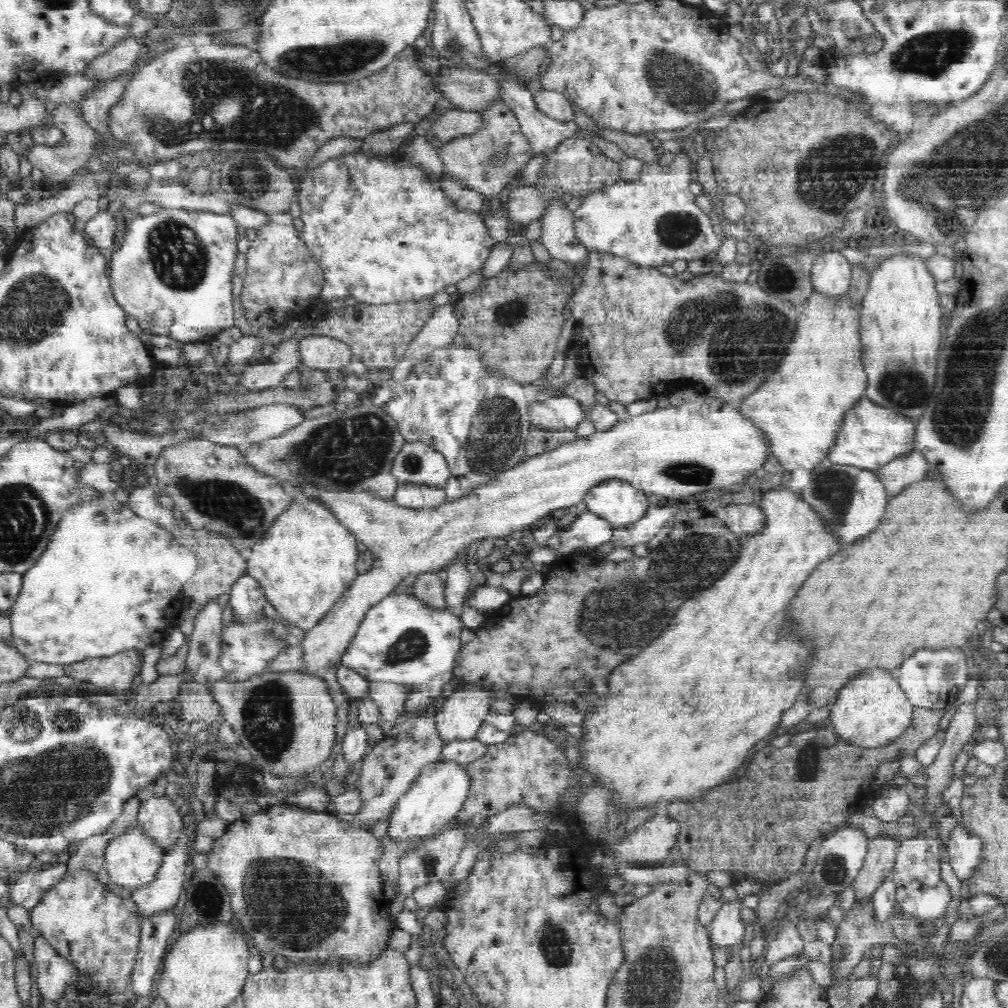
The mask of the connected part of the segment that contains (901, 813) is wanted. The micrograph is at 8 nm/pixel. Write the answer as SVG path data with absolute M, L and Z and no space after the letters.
M888 789L872 802L873 812L882 822L894 822L908 820L908 808L910 808L910 796L902 789Z

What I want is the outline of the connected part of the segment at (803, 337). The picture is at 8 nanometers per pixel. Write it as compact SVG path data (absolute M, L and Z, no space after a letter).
M813 292L799 312L798 327L784 360L778 369L754 394L740 403L740 409L752 417L770 437L772 454L788 471L796 468L812 470L828 461L832 448L838 442L840 430L847 415L856 408L866 393L868 375L862 362L861 340L859 337L859 312L854 310L850 299L831 302Z

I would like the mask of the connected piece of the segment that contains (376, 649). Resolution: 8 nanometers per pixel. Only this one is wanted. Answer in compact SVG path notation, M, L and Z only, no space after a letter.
M388 595L365 612L363 620L356 627L356 632L344 651L341 666L368 682L418 683L418 690L408 698L406 712L409 716L424 716L432 712L434 698L442 694L444 684L454 677L456 658L463 646L460 634L464 628L460 617L452 616L447 610L430 610L420 605L414 596Z

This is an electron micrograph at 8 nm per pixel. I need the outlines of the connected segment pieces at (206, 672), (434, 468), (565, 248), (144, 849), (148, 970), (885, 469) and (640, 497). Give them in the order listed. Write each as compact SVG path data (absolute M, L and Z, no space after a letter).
M212 602L206 608L200 609L195 618L192 634L188 637L186 674L194 684L209 685L212 682L220 681L227 676L227 671L223 666L222 648L225 646L222 636L222 610L217 602Z
M404 441L392 459L389 473L399 485L412 483L445 490L452 476L444 454L430 443Z
M558 198L547 204L542 218L540 244L548 250L551 258L577 263L585 257L587 250L573 233L573 215L564 202L564 199Z
M139 827L132 828L113 838L105 848L103 856L103 867L108 872L107 878L112 884L116 884L122 890L132 892L141 886L147 885L156 874L160 866L162 854L157 848L141 833Z
M170 912L158 918L150 918L141 925L139 947L134 957L132 972L127 980L128 995L132 999L148 996L152 992L154 976L158 974L158 968L169 951L168 942L170 942L170 936L174 934L174 928L176 926Z
M915 451L904 458L888 462L875 473L883 484L886 494L891 498L908 489L908 486L927 480L931 466L932 464L922 454Z
M608 480L593 486L583 501L592 514L602 518L614 530L630 527L644 518L651 508L648 495L629 482Z

